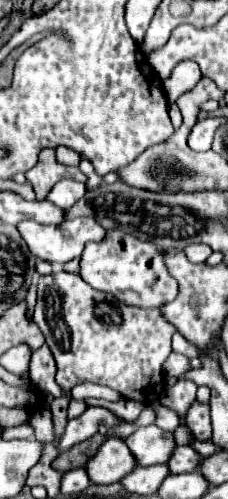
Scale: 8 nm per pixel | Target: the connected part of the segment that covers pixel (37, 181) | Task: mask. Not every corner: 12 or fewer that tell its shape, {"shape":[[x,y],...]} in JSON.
{"shape":[[56,150],[40,152],[38,164],[26,172],[36,192],[44,200],[62,178],[86,184],[80,168],[60,164]]}

